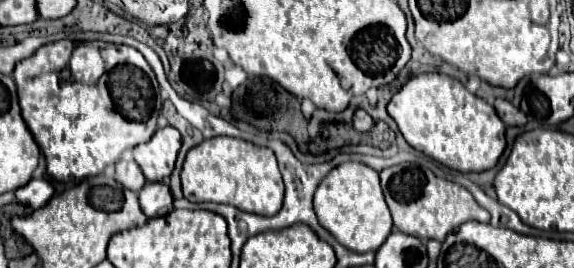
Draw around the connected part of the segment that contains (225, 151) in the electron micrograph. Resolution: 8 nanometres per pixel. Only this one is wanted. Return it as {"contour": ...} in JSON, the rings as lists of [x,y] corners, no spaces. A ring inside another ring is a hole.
{"contour":[[[229,136],[203,140],[189,150],[183,172],[183,194],[189,202],[229,204],[243,212],[275,216],[283,206],[283,180],[273,150]]]}

